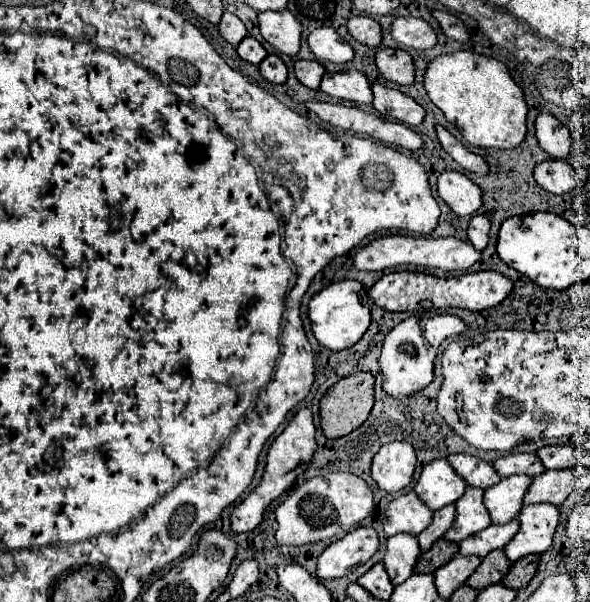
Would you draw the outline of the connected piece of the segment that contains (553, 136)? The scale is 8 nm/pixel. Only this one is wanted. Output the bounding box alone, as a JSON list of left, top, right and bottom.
[534,113,570,159]

